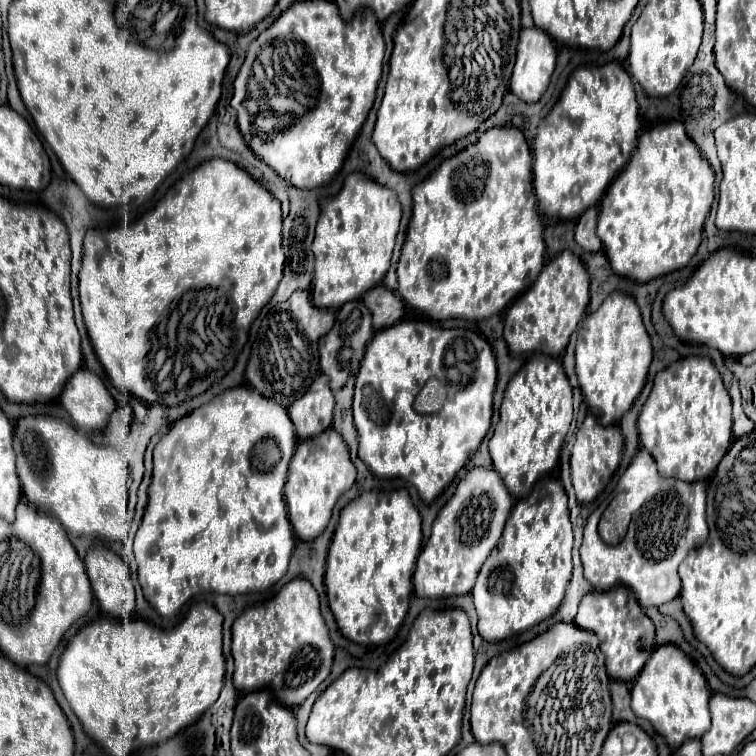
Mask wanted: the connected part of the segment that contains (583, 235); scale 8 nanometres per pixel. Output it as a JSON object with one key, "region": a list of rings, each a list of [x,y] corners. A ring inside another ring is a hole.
{"region":[[[587,209],[575,227],[575,241],[581,245],[581,249],[589,251],[589,253],[599,253],[603,251],[601,239],[595,233],[597,229],[597,209]]]}

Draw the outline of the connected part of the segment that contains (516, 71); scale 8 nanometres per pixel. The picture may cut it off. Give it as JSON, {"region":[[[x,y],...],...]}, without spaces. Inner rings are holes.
{"region":[[[523,29],[517,45],[517,61],[511,75],[511,91],[525,103],[537,103],[547,91],[557,63],[551,37],[537,29]]]}

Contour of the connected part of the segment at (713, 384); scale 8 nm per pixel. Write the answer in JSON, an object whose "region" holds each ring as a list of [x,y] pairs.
{"region":[[[685,357],[685,359],[671,363],[667,369],[663,369],[655,379],[653,391],[647,397],[643,411],[639,415],[639,421],[637,421],[641,445],[655,459],[659,475],[677,477],[689,483],[703,481],[713,475],[719,461],[723,459],[723,455],[729,451],[733,443],[731,423],[733,423],[731,421],[731,397],[723,385],[719,371],[715,369],[709,357]]]}

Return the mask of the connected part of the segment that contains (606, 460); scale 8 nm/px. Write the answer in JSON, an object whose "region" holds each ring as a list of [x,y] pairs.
{"region":[[[587,415],[583,425],[579,427],[575,435],[575,445],[571,453],[571,477],[573,477],[573,487],[579,503],[591,503],[611,481],[613,473],[619,467],[623,453],[623,435],[617,427],[603,427],[595,415]]]}

